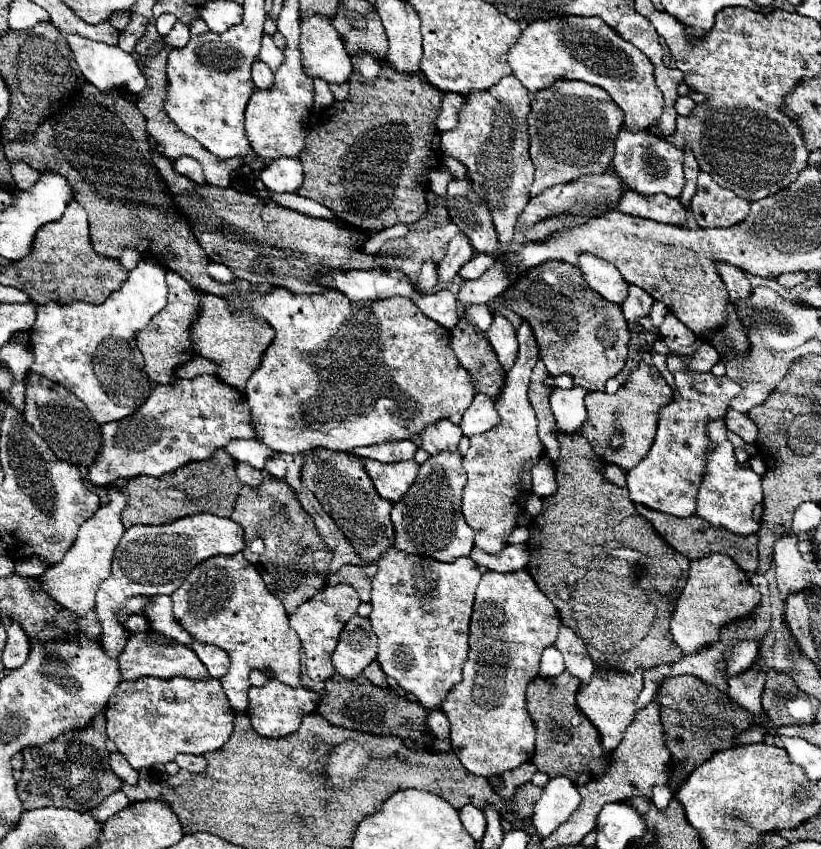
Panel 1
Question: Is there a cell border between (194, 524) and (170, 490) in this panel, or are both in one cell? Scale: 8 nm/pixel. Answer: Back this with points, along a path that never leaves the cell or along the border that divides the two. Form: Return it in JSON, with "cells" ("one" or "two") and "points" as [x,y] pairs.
{"cells":"two","points":[[126,529],[136,524],[164,525],[189,515],[206,512],[213,513],[213,515],[218,515],[219,517],[230,518]]}

